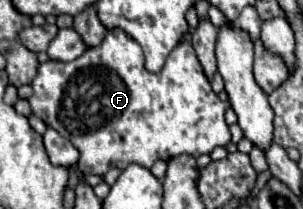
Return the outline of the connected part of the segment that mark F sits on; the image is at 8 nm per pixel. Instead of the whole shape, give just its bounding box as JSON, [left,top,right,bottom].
[28,28,230,176]

